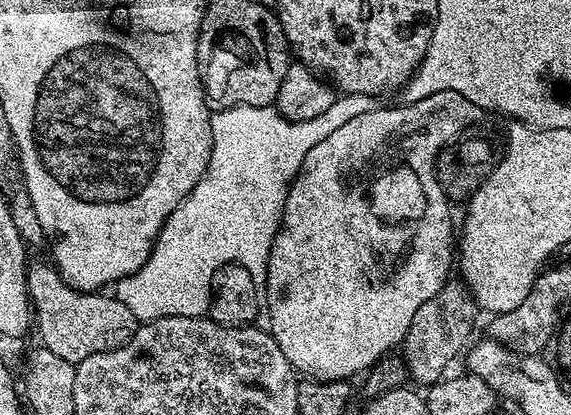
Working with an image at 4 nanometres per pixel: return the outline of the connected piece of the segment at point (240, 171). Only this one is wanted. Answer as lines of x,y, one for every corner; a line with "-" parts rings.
342,94
335,97
332,108
313,120
290,122
273,105
227,106
219,109
210,119
212,128
212,152
204,176
194,185
192,193
171,212
164,228
154,241
148,260
135,274
129,274
112,287
112,296
132,311
139,323
155,322
168,316
192,316
200,318
210,313
210,283
223,268
243,266
260,288
266,285
268,256
272,240
282,223
286,197
298,169
304,164
304,156
324,136
336,132
348,120
372,109
369,94

